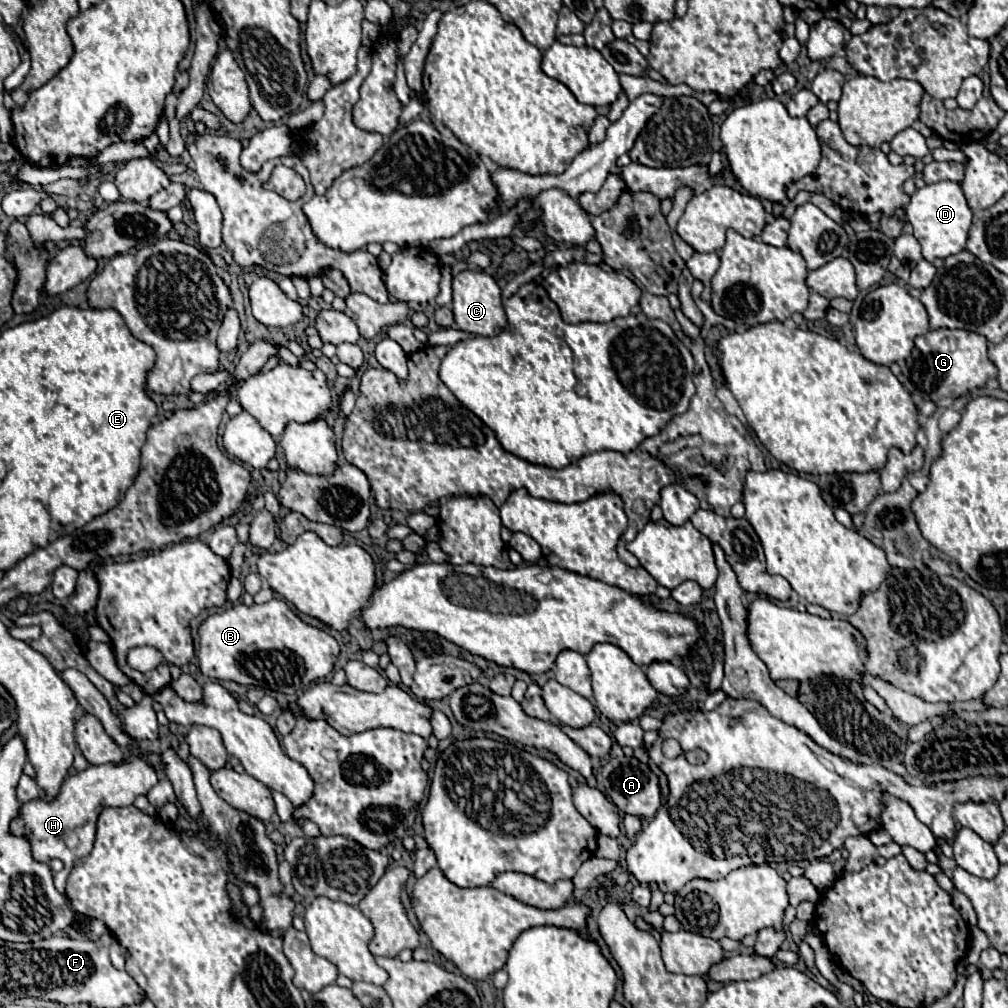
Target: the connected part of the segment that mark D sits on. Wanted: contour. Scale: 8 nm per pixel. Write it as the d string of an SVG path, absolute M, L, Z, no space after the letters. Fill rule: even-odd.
M940 181L916 189L910 205L906 207L906 217L908 223L914 227L914 237L920 241L922 255L926 261L934 261L938 257L946 259L950 255L964 251L968 229L972 225L972 209L964 197L960 183Z

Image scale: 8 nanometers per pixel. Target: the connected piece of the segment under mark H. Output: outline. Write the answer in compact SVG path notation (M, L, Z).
M130 755L120 763L90 765L84 771L68 775L68 779L62 783L58 799L48 803L40 797L36 801L24 803L20 819L16 819L10 829L16 835L30 835L34 859L42 863L48 859L62 859L70 869L92 851L98 813L104 807L132 805L138 795L146 795L156 783L158 771L142 755Z

